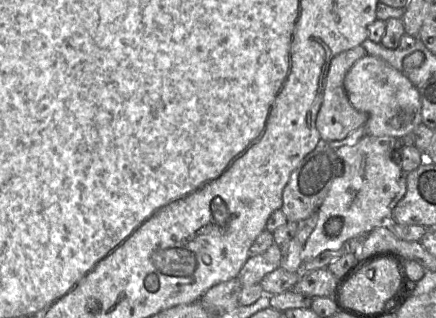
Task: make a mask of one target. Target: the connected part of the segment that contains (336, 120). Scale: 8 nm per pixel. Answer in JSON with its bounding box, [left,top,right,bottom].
[315,45,368,142]

